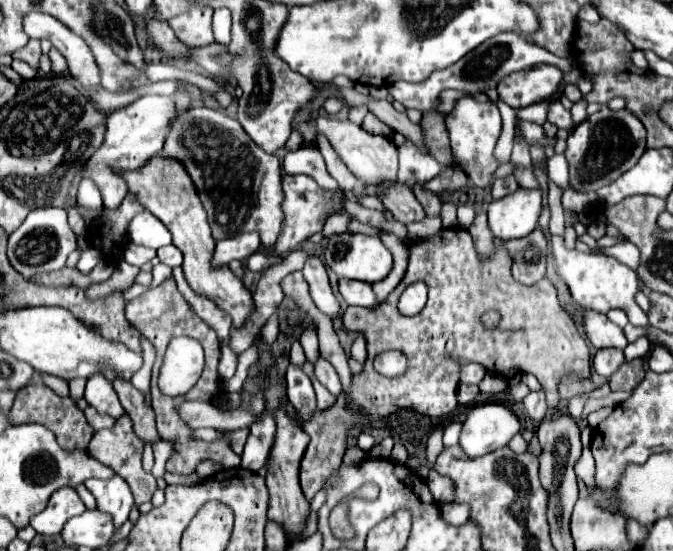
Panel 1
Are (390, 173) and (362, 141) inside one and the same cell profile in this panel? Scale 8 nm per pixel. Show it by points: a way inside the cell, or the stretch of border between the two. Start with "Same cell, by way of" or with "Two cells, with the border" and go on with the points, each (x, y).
Same cell, by way of (374, 158)

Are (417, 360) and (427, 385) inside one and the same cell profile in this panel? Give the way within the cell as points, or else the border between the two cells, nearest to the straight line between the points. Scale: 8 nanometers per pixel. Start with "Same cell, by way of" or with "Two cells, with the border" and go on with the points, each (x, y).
Same cell, by way of (423, 373)

